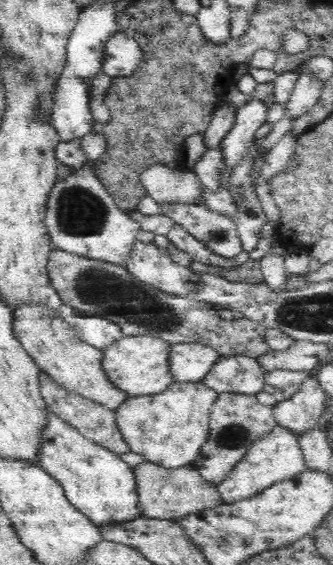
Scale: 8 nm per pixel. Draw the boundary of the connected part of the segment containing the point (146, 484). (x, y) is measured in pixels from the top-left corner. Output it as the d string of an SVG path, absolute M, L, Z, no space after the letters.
M151 462L133 467L137 494L143 516L153 519L181 520L202 509L223 504L223 498L212 482L208 482L193 465L168 468Z

